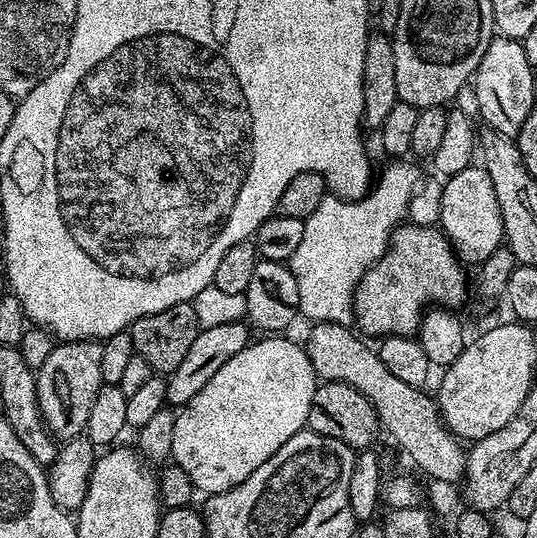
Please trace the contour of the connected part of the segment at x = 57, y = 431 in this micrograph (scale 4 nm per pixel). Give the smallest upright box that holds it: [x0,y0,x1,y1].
[36,339,104,441]

